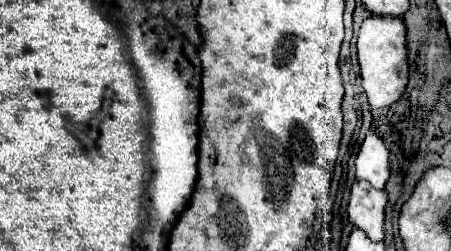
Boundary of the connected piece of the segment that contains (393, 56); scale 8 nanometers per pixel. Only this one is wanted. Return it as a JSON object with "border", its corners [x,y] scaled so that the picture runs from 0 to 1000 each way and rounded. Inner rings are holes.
{"border":[[[818,64],[796,112],[792,223],[796,223],[796,271],[800,271],[800,343],[814,375],[818,422],[863,430],[894,375],[902,343],[902,303],[907,303],[894,72]]]}

